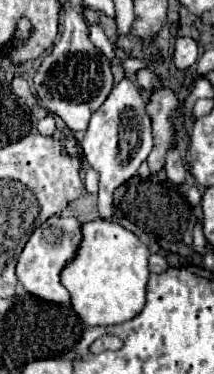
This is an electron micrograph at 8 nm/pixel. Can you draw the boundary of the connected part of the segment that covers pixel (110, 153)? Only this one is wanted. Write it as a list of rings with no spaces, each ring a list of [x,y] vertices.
[[[123,79],[113,87],[105,103],[91,116],[85,137],[81,141],[87,163],[99,171],[99,215],[101,219],[113,219],[113,193],[127,179],[137,175],[139,165],[153,149],[151,119],[145,111],[145,101],[139,87],[131,79]]]

